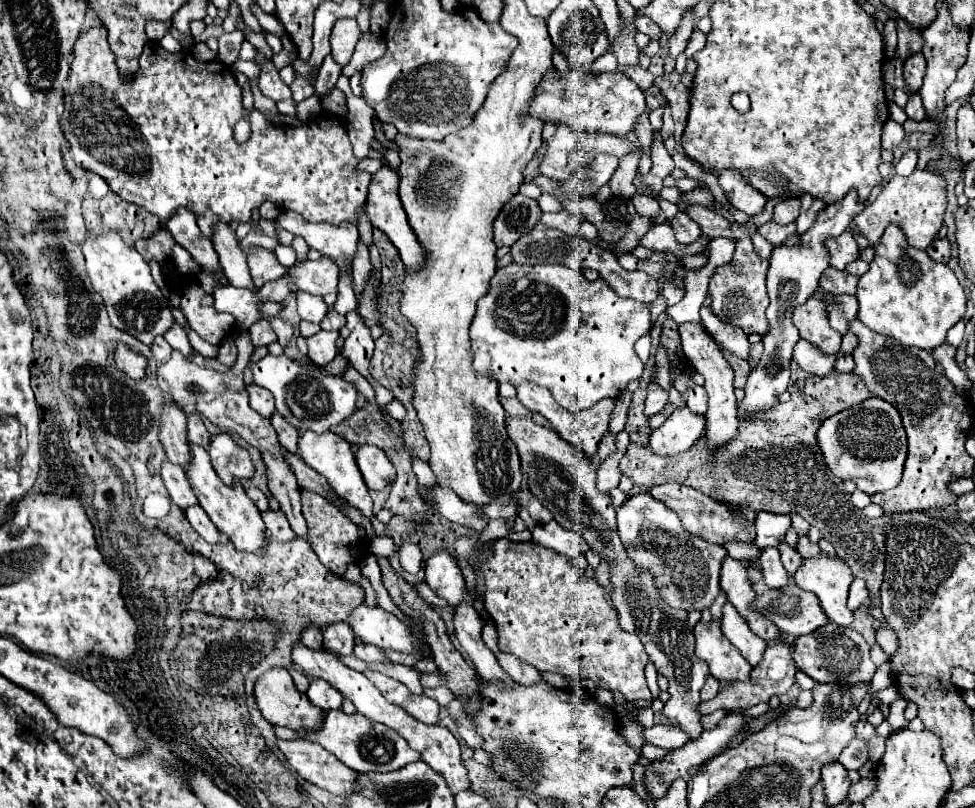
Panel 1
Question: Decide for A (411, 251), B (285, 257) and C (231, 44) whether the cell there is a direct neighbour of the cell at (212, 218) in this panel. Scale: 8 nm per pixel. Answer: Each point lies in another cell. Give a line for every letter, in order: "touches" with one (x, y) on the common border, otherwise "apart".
A: touches (367, 189)
B: apart
C: touches (223, 62)

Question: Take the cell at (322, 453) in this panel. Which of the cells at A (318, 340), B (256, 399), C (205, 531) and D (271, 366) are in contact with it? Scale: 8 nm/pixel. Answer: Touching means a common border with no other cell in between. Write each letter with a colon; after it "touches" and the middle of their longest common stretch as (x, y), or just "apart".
A: apart
B: apart
C: apart
D: touches (316, 431)

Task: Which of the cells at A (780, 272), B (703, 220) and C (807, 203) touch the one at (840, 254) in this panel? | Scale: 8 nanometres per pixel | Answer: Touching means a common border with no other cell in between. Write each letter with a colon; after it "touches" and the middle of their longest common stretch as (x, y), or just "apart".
A: touches (826, 246)
B: apart
C: apart

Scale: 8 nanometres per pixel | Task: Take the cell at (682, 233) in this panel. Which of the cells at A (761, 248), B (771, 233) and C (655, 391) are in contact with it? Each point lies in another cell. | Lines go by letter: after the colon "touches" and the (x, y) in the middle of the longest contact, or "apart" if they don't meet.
A: apart
B: apart
C: apart

